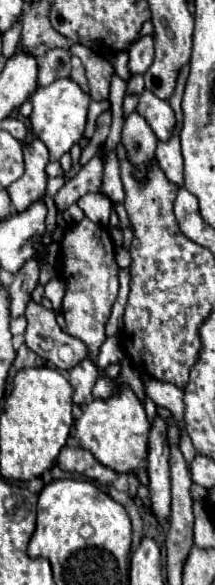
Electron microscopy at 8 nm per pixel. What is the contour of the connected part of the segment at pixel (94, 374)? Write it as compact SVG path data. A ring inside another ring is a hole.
M83 359L75 369L69 369L69 383L75 389L75 395L73 395L75 405L83 405L91 401L91 389L97 377L99 377L99 369L89 359Z

